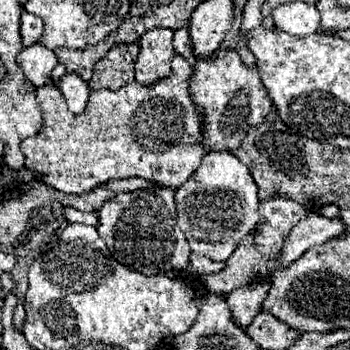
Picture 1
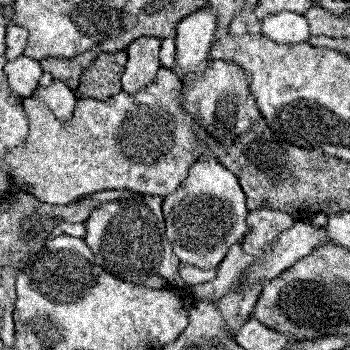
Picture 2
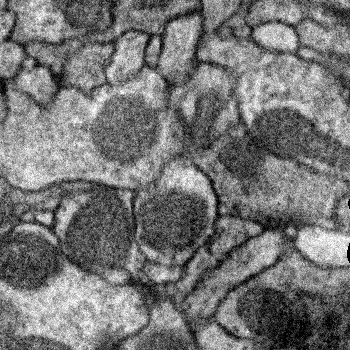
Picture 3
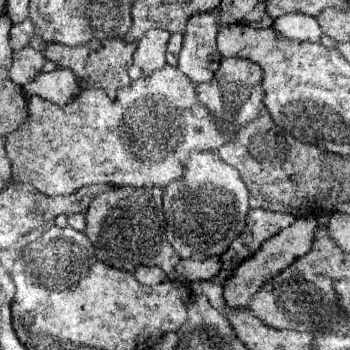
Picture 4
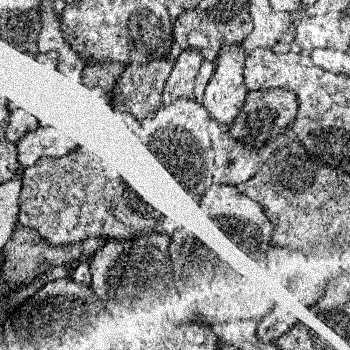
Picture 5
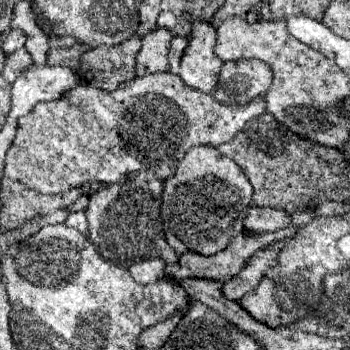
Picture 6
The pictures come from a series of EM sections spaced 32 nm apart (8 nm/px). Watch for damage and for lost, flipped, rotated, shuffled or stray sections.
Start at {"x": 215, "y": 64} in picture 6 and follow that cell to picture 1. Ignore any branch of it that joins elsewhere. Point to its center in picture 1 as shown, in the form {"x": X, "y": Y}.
{"x": 214, "y": 18}

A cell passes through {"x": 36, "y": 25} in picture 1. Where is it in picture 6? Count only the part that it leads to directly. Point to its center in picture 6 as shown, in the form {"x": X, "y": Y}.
{"x": 15, "y": 40}

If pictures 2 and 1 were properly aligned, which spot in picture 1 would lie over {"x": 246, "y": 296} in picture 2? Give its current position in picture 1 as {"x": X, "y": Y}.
{"x": 258, "y": 286}

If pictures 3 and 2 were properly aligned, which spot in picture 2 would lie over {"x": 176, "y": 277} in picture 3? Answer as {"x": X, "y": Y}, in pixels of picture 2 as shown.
{"x": 212, "y": 277}

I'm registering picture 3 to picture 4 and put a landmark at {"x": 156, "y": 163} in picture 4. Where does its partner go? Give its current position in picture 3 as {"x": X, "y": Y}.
{"x": 128, "y": 164}

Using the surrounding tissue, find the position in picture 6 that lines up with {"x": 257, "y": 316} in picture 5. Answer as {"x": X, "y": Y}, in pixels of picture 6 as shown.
{"x": 225, "y": 275}

